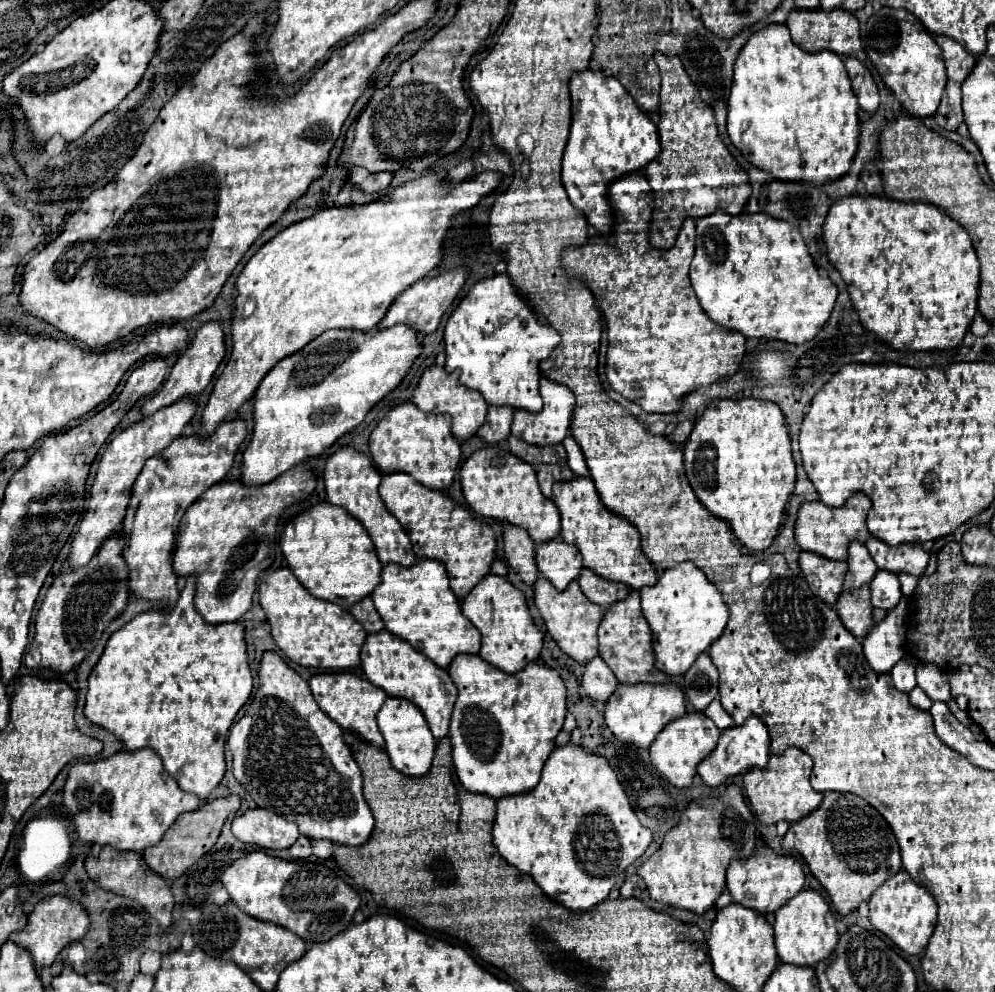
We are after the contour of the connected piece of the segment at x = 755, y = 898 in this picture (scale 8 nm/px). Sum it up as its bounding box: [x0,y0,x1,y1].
[727,842,805,914]

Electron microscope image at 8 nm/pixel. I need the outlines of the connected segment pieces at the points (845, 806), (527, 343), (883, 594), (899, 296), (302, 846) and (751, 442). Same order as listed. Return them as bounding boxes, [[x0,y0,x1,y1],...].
[[783,792,901,914],[445,274,559,410],[871,570,901,610],[823,194,979,350],[289,836,311,860],[683,400,795,550]]

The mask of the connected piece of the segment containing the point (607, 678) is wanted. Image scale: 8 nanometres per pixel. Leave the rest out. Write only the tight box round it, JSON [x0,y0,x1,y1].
[581,656,619,702]

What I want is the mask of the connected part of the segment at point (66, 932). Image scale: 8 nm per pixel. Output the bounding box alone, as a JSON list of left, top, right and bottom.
[11,896,89,970]

